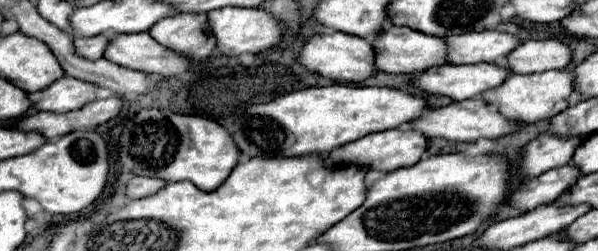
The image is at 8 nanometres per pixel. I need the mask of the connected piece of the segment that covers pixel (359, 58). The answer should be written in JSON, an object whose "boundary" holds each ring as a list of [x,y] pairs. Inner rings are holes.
{"boundary":[[[330,32],[330,34],[314,34],[310,36],[304,46],[298,52],[298,62],[310,70],[316,72],[324,78],[336,80],[336,82],[364,82],[370,74],[376,72],[374,68],[374,50],[370,48],[368,40],[360,36],[350,36],[342,32]]]}

